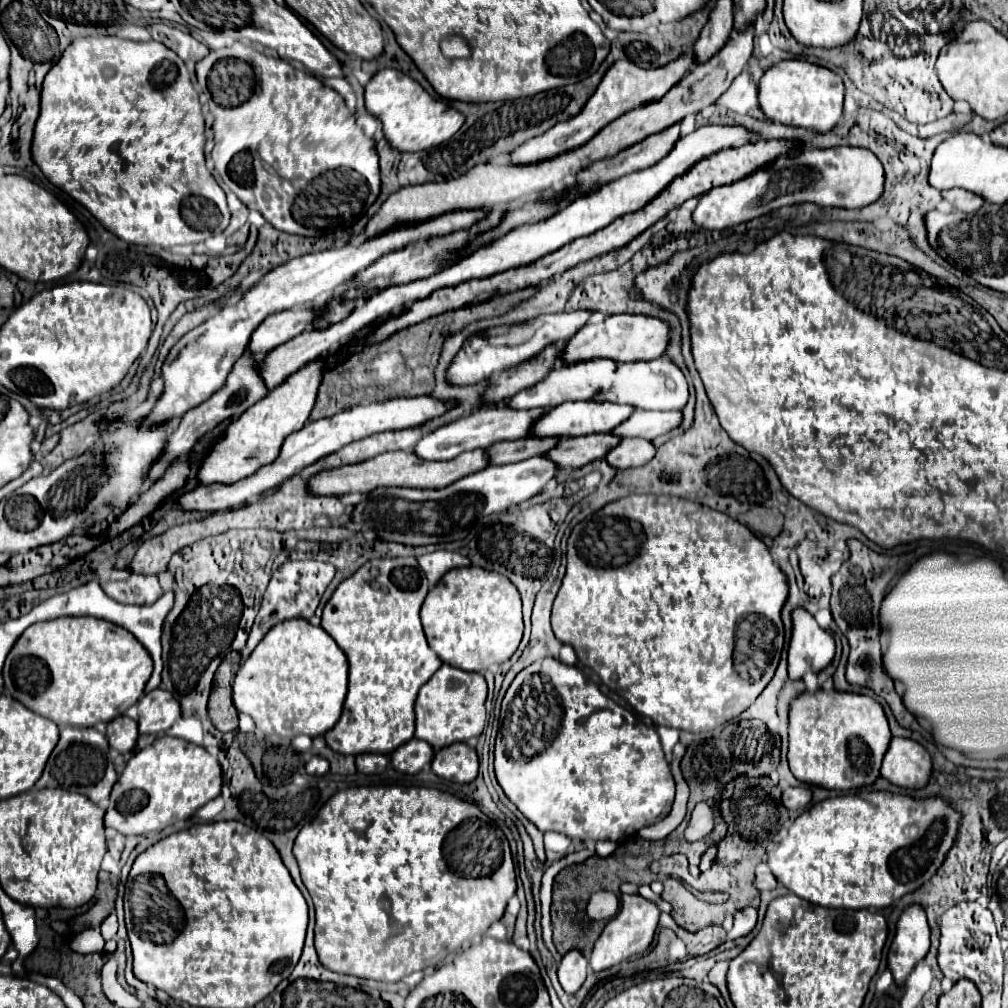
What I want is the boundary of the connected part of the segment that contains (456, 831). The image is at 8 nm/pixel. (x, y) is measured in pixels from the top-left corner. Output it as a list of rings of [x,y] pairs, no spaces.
[[[367,785],[349,788],[331,796],[315,814],[315,818],[305,824],[295,840],[293,854],[301,868],[303,884],[307,886],[313,904],[315,904],[315,950],[321,964],[333,972],[351,974],[359,978],[371,978],[379,982],[399,982],[411,972],[425,970],[427,966],[441,964],[449,954],[453,954],[465,940],[473,940],[477,934],[485,934],[487,928],[497,922],[507,906],[507,900],[515,894],[515,870],[509,852],[509,844],[501,830],[471,802],[465,802],[449,792],[441,792],[437,788],[411,786],[403,788],[399,785]]]

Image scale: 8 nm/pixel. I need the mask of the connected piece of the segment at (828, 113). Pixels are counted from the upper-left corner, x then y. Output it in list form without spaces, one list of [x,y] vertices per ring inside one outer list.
[[[781,60],[759,82],[759,108],[767,118],[781,124],[827,132],[843,116],[843,90],[843,80],[829,68],[805,60]]]

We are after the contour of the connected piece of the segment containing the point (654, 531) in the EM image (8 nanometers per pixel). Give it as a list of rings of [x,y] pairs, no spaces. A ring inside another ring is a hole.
[[[627,496],[621,500],[615,500],[611,504],[605,504],[599,512],[587,516],[583,522],[579,522],[569,540],[567,540],[567,574],[563,578],[563,584],[559,588],[559,594],[553,604],[551,614],[551,628],[559,642],[567,642],[577,652],[577,658],[581,664],[593,668],[603,684],[617,690],[631,708],[643,716],[649,718],[657,726],[669,726],[677,730],[687,732],[711,732],[717,726],[729,722],[731,718],[739,716],[743,710],[747,710],[753,700],[759,696],[761,686],[747,686],[745,680],[739,678],[739,674],[733,668],[733,632],[737,626],[737,620],[745,614],[763,614],[767,620],[775,622],[781,620],[779,612],[783,608],[783,602],[787,598],[787,580],[779,566],[771,562],[771,554],[767,546],[743,524],[729,518],[723,512],[717,512],[709,506],[683,500],[677,496]]]

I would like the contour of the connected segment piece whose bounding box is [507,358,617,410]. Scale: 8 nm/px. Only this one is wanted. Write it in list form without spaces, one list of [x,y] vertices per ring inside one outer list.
[[[607,358],[599,360],[589,360],[589,362],[577,362],[571,366],[557,366],[553,368],[543,380],[533,384],[531,388],[515,394],[509,400],[509,408],[513,410],[531,410],[531,408],[555,408],[563,402],[575,402],[575,400],[587,400],[591,392],[601,388],[601,382],[605,382],[613,372],[615,372],[615,362]]]

